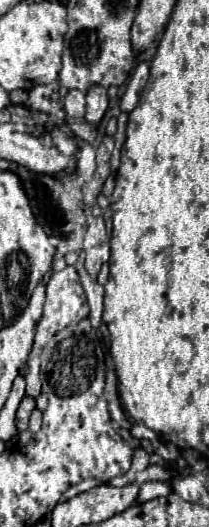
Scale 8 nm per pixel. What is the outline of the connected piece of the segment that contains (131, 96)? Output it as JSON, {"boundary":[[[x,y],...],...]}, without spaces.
{"boundary":[[[139,63],[131,81],[127,83],[127,89],[121,97],[121,103],[119,103],[119,109],[125,111],[125,113],[131,113],[141,97],[141,91],[145,89],[147,85],[147,79],[149,79],[149,65],[147,63]]]}

